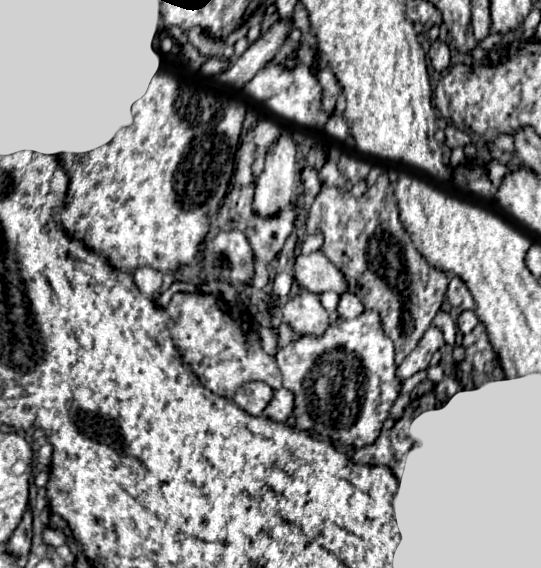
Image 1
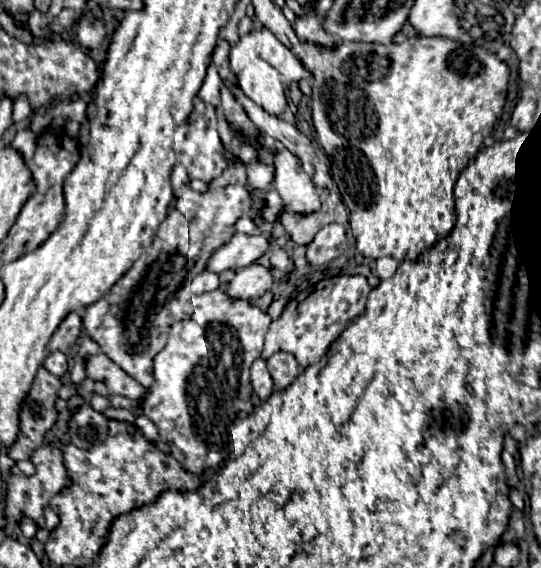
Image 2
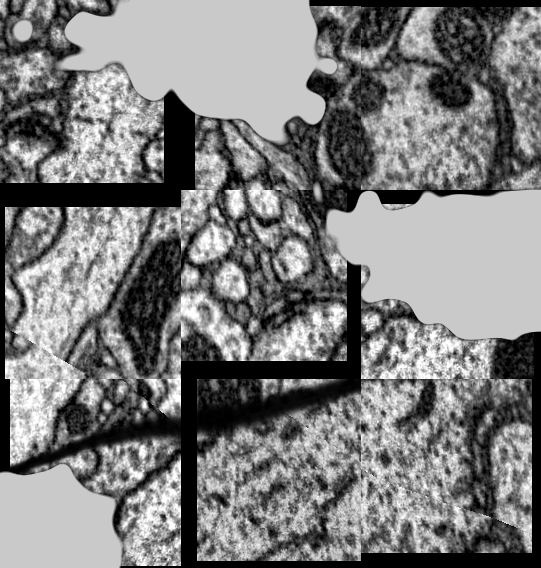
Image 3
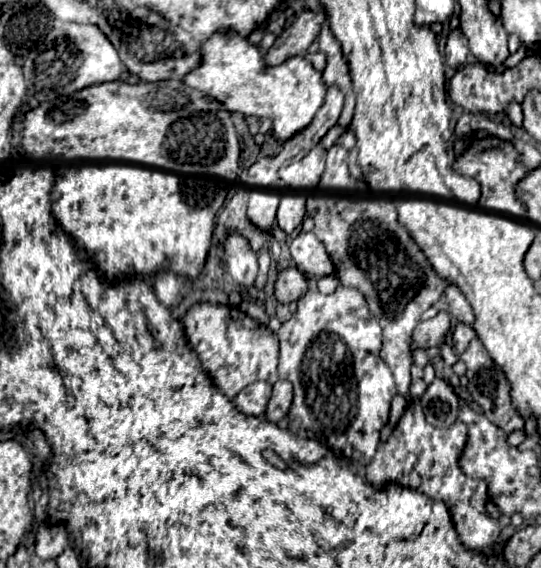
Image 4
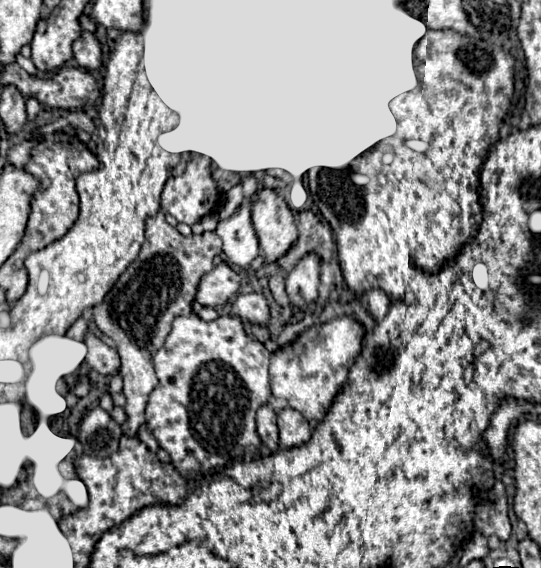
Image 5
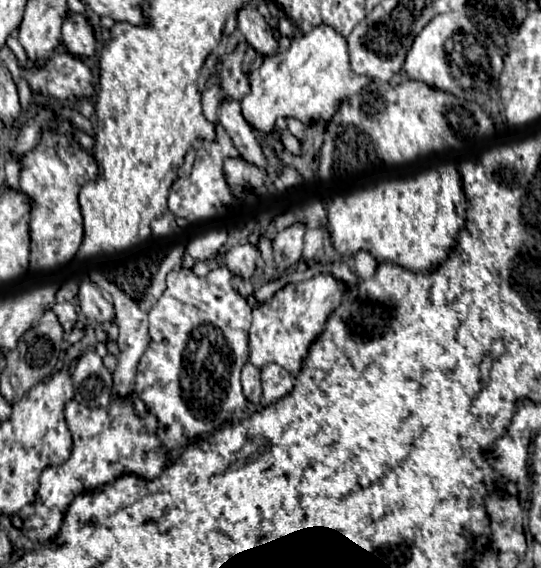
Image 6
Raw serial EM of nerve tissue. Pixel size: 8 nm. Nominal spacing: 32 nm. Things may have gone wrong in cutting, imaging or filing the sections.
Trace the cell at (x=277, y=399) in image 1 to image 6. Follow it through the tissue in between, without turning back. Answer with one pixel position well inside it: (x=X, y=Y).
(x=251, y=378)

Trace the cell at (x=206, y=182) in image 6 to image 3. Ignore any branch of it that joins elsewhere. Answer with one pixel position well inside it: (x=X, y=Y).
(x=207, y=169)

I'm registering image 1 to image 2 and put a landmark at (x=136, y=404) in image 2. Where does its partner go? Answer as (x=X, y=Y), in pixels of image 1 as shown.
(x=408, y=382)

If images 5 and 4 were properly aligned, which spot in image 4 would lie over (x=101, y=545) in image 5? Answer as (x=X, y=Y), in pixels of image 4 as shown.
(x=447, y=515)

